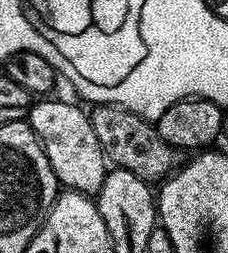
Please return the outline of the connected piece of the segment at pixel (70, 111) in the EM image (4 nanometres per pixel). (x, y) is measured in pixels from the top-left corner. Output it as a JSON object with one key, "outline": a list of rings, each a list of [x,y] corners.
{"outline":[[[44,97],[33,102],[28,109],[26,121],[32,131],[40,138],[46,157],[56,174],[56,182],[61,188],[79,191],[82,195],[95,196],[102,189],[104,178],[110,167],[106,162],[102,145],[94,133],[94,125],[87,110],[75,107],[64,99]]]}

